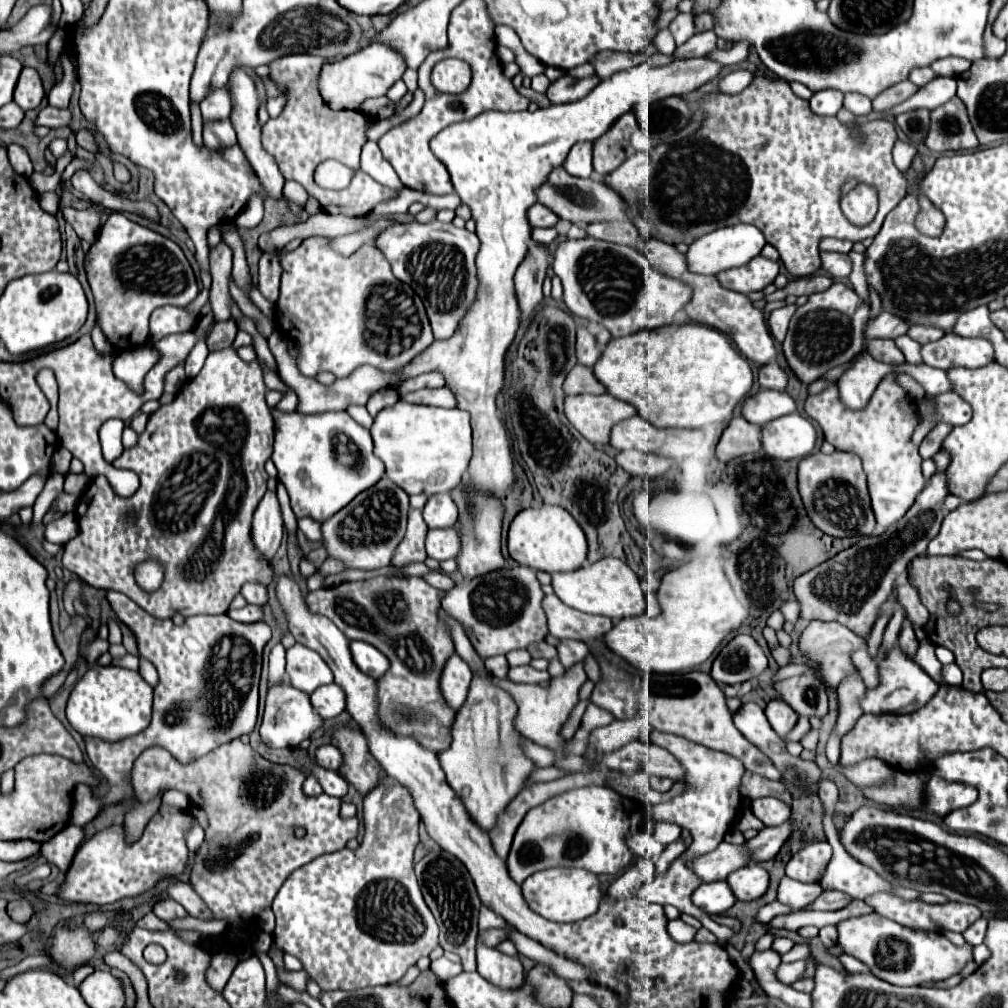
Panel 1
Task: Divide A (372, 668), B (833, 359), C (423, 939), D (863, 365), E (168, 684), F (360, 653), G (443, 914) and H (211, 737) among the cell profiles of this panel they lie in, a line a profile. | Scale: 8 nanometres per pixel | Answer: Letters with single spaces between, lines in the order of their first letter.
A F
B
C
D
E H
G

